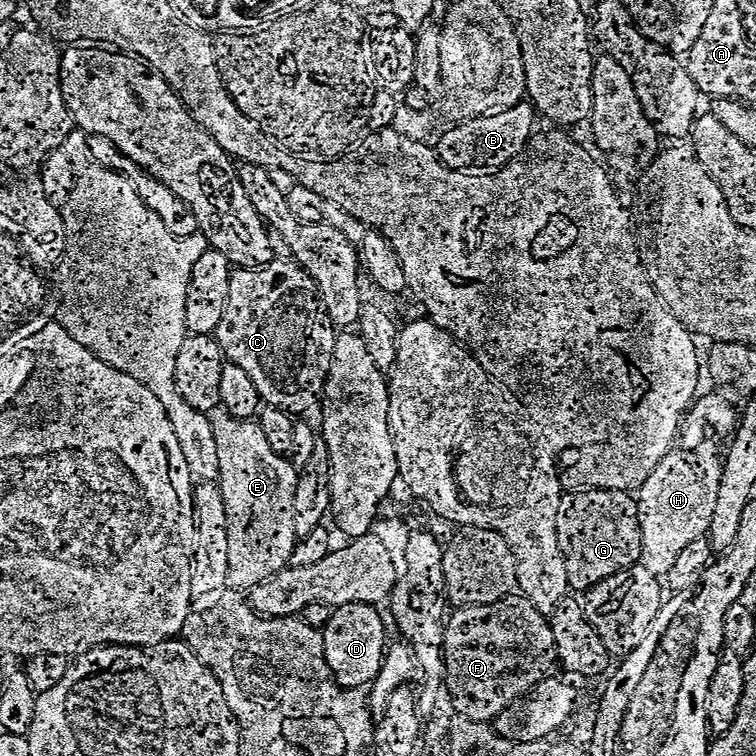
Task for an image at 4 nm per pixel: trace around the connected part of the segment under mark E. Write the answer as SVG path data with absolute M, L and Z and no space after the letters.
M216 408L208 413L208 421L214 430L214 443L218 445L219 486L226 502L226 522L230 534L230 574L228 583L236 590L251 590L262 582L274 578L292 563L296 549L297 534L294 530L294 490L298 470L291 459L274 454L266 434L262 434L256 420L239 420L225 408Z

